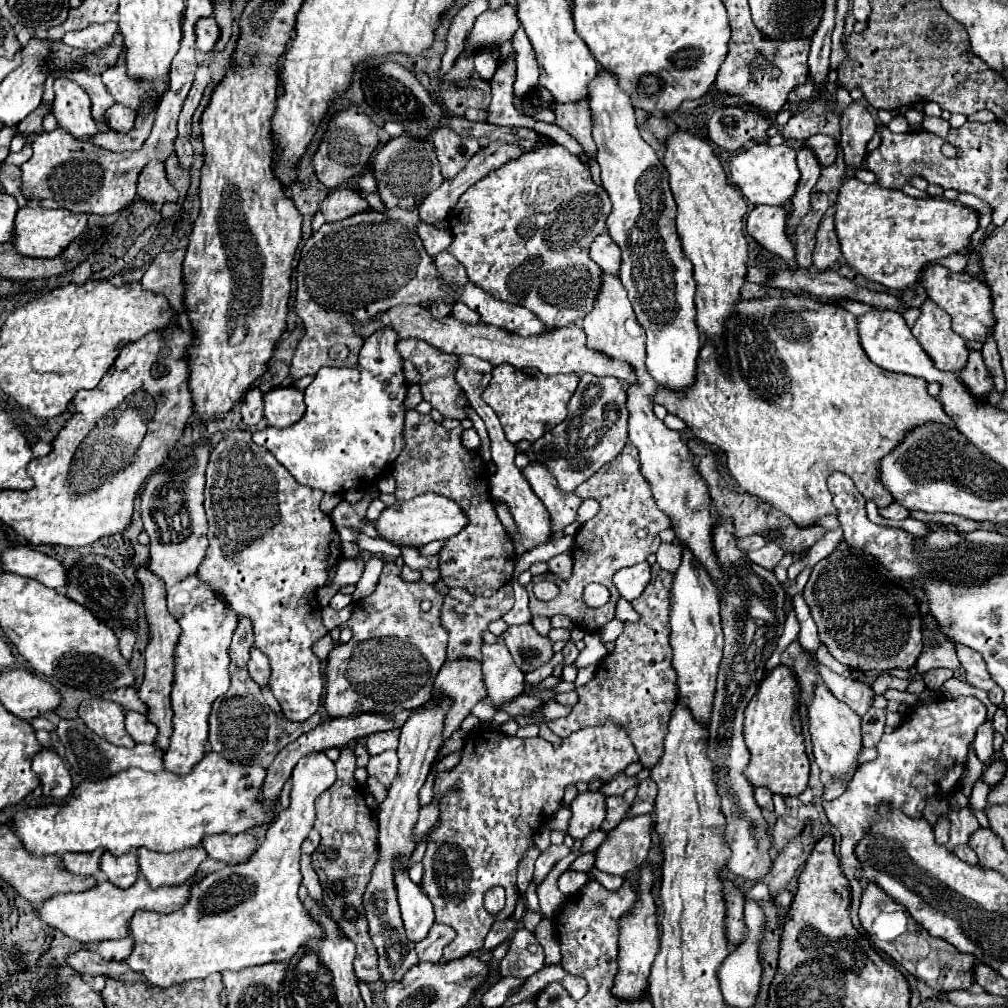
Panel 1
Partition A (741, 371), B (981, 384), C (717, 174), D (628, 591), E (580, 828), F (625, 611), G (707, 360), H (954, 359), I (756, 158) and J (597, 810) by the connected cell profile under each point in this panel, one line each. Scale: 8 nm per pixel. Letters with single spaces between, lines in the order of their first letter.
A G
B
C
D
E J
F
H
I

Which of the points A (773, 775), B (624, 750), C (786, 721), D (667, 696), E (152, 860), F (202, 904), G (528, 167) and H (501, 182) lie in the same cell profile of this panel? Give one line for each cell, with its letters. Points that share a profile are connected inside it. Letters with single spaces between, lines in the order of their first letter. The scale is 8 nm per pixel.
A C
B
D
E
F
G H

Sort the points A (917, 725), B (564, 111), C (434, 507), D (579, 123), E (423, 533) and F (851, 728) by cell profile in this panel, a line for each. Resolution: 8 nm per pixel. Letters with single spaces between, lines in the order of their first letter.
A
B D
C E
F

